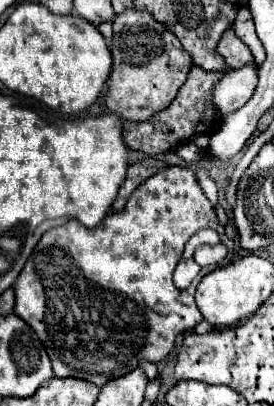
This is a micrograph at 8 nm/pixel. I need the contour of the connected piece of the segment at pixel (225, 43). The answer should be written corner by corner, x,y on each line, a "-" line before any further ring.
229,27
229,29
223,33
223,37
221,37
217,49
219,49
219,53
221,53
223,59
225,59
225,63
227,63
231,69
239,69
239,67
243,67
243,65
253,65
253,63
255,63
253,53
251,53
249,47
235,35
233,27

